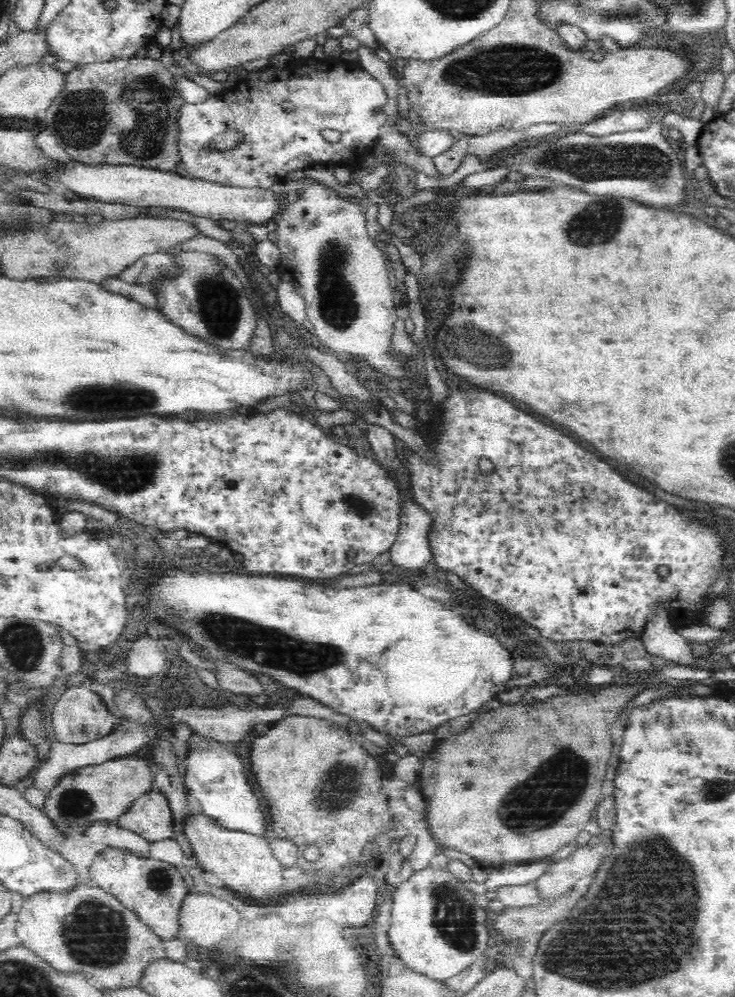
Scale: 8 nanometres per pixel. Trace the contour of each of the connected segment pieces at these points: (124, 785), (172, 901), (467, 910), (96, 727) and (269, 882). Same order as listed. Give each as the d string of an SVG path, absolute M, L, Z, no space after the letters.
M130 756L70 770L46 792L40 810L52 821L58 835L65 840L78 839L95 822L115 824L136 798L150 791L153 787L151 769L146 759Z
M107 848L88 866L88 878L90 885L116 897L124 907L148 924L157 936L165 940L178 937L178 914L189 892L177 867L154 859L140 858L117 848Z
M428 865L426 868L414 870L406 881L402 881L390 892L392 910L390 910L388 939L397 956L414 971L436 980L446 981L463 972L486 952L489 937L493 934L492 928L488 929L488 909L476 904L477 895L471 891L467 883L452 874L448 867L438 868Z
M82 686L69 687L57 699L52 710L51 737L53 742L60 744L81 745L96 742L112 734L118 721L106 709L100 697Z
M206 815L190 817L184 832L190 841L199 867L206 872L216 874L224 881L225 888L230 889L246 902L267 904L283 895L283 868L270 852L268 839L222 828Z

